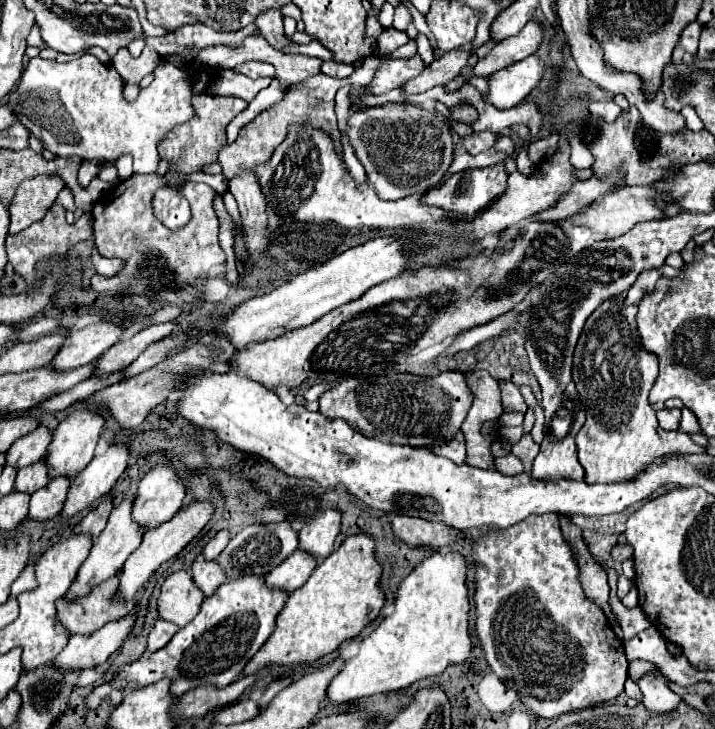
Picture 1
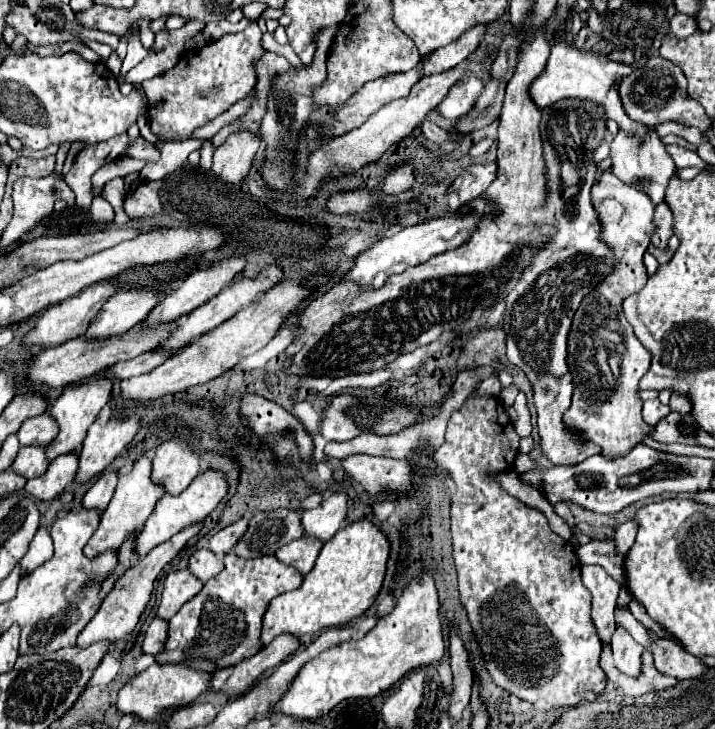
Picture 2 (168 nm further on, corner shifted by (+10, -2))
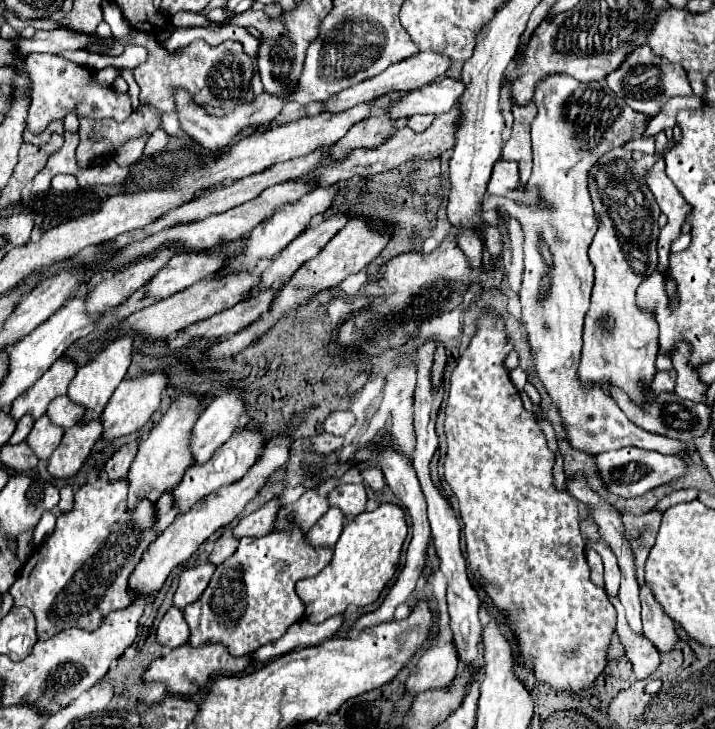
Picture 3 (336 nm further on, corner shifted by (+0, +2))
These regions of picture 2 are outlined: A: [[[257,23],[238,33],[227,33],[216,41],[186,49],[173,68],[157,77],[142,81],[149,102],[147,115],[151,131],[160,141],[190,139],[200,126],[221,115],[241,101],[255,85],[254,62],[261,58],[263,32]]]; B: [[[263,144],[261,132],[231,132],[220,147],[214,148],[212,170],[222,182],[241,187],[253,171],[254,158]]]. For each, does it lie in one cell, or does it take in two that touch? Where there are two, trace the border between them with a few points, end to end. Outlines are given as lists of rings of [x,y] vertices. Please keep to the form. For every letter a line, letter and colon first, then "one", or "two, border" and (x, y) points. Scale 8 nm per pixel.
A: one
B: one

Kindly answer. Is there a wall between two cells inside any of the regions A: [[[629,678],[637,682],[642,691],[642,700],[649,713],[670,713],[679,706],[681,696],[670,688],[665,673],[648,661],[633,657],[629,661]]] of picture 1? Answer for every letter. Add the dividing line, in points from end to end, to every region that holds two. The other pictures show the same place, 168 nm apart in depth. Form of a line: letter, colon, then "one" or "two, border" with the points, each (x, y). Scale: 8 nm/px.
A: two, border (664, 678), (650, 673), (645, 674), (637, 682)

